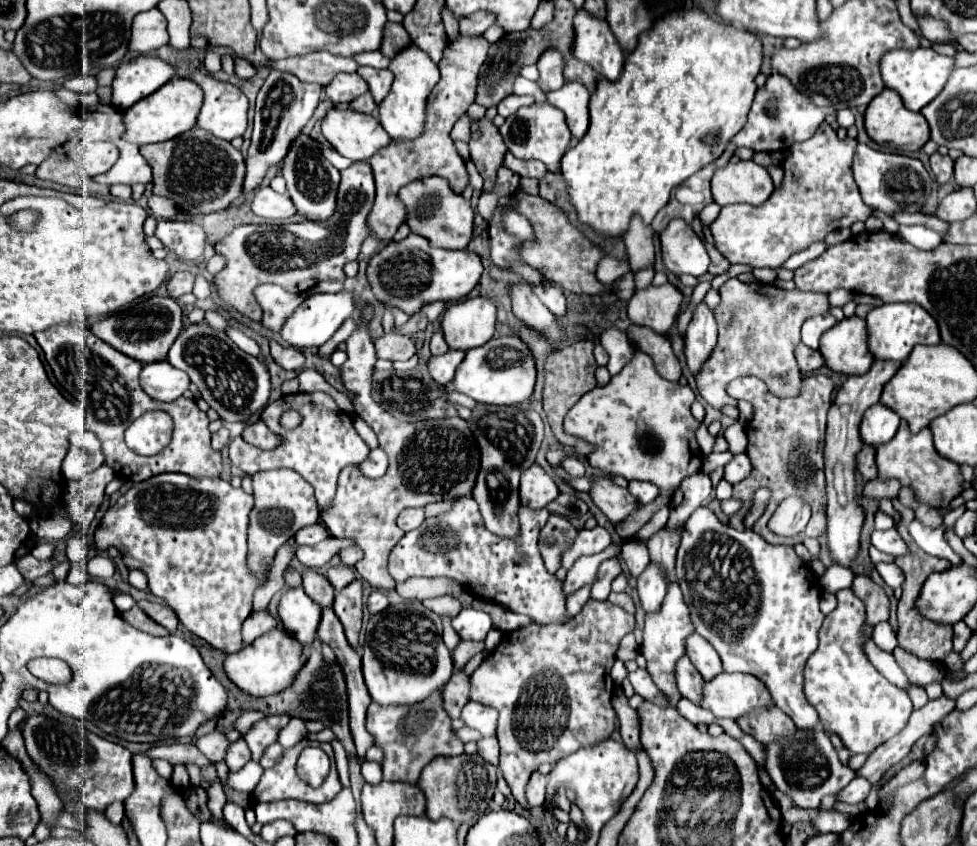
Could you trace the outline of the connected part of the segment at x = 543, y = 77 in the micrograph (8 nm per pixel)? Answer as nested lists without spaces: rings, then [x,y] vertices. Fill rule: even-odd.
[[[556,49],[544,51],[544,55],[540,57],[540,61],[538,61],[536,67],[538,67],[538,71],[540,71],[538,87],[540,87],[544,93],[562,87],[562,83],[564,83],[564,77],[562,77],[564,61],[562,61],[562,55],[560,55]]]

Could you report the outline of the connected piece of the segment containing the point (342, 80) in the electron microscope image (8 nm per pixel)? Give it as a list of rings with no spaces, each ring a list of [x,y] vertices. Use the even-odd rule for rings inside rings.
[[[338,73],[338,77],[334,77],[334,81],[330,81],[330,85],[324,87],[324,91],[328,99],[334,105],[338,105],[338,103],[354,101],[356,97],[366,93],[368,85],[358,73]]]

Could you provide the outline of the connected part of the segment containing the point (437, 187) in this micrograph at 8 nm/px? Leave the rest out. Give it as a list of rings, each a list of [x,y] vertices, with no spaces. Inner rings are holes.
[[[428,177],[422,181],[414,181],[400,189],[400,199],[406,205],[406,223],[412,233],[422,235],[434,247],[442,249],[464,249],[472,239],[472,221],[474,211],[470,201],[462,195],[456,195],[442,177]]]

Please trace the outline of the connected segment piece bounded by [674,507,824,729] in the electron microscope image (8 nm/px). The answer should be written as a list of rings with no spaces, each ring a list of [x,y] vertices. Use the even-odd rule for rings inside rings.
[[[698,507],[684,525],[674,575],[684,593],[696,633],[710,641],[718,651],[724,671],[740,671],[758,677],[766,689],[770,689],[774,703],[796,723],[798,729],[818,727],[818,713],[808,705],[802,689],[802,671],[806,659],[814,653],[814,649],[818,649],[818,629],[824,621],[824,615],[818,609],[822,587],[794,549],[770,545],[754,531],[736,531],[720,523],[708,507]]]

